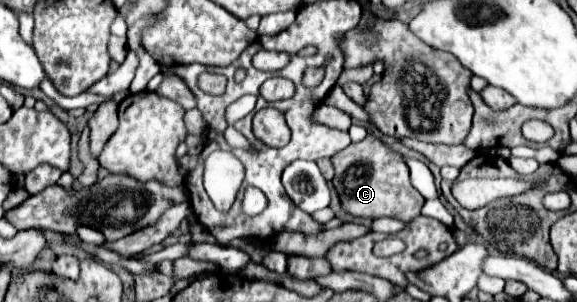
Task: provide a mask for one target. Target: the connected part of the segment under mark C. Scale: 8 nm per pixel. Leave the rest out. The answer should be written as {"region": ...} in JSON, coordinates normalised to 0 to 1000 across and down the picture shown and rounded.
{"region":[[[636,450],[633,464],[601,483],[574,523],[581,550],[577,609],[591,649],[594,689],[612,715],[640,715],[660,722],[678,715],[698,735],[712,735],[726,715],[733,682],[733,649],[712,616],[709,563],[695,523],[695,510],[681,503],[657,457]]]}

